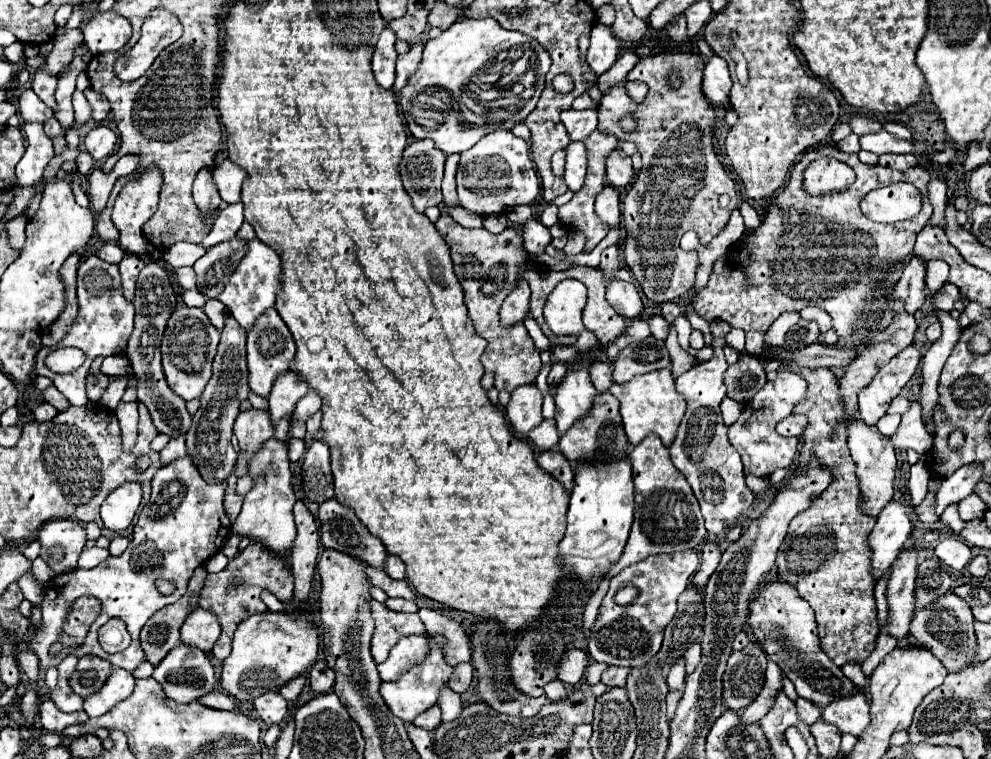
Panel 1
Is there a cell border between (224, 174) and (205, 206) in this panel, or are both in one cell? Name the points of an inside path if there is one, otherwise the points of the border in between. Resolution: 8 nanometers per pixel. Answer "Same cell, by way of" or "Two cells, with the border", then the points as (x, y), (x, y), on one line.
Two cells, with the border (212, 168), (212, 178), (214, 179), (214, 184), (218, 189), (218, 194), (220, 195), (220, 198), (222, 198), (223, 200), (219, 206), (219, 210)

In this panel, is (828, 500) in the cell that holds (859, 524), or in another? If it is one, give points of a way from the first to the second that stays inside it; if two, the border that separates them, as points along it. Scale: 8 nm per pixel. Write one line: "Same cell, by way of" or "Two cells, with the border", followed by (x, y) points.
Same cell, by way of (859, 522)

